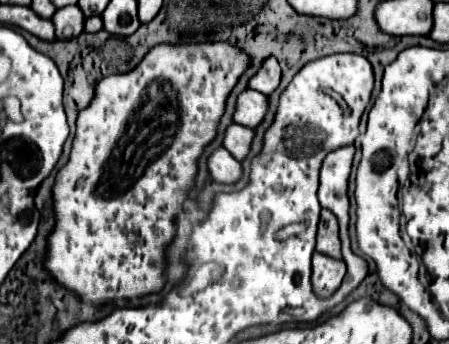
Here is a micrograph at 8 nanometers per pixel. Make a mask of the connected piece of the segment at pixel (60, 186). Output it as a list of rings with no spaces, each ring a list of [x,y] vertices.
[[[214,42],[214,44],[190,44],[190,46],[156,46],[154,50],[148,52],[148,56],[144,56],[144,60],[130,72],[126,74],[114,74],[114,76],[106,76],[104,80],[100,80],[96,84],[96,98],[92,100],[92,104],[84,110],[80,110],[78,114],[78,122],[76,122],[76,136],[72,142],[72,152],[70,152],[70,160],[66,160],[62,164],[62,156],[42,184],[37,188],[34,194],[34,203],[36,209],[42,210],[42,200],[48,200],[52,195],[52,187],[54,185],[54,208],[56,208],[56,228],[48,238],[48,262],[46,268],[50,270],[50,274],[68,290],[78,292],[82,298],[94,302],[94,304],[104,304],[108,300],[116,300],[116,298],[138,298],[144,294],[152,294],[162,290],[164,286],[164,248],[166,244],[172,240],[176,226],[174,226],[174,216],[178,214],[182,202],[186,200],[186,192],[192,186],[192,178],[196,174],[196,160],[202,154],[204,146],[216,136],[216,124],[224,114],[224,106],[226,106],[226,98],[230,94],[230,90],[234,88],[234,84],[238,82],[238,76],[248,68],[248,56],[226,44],[226,42]]]

